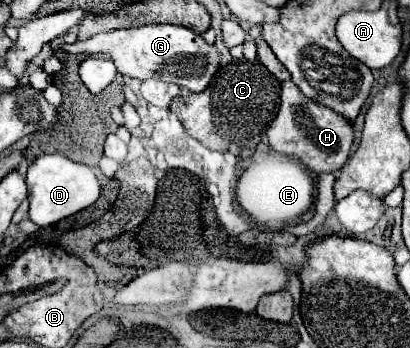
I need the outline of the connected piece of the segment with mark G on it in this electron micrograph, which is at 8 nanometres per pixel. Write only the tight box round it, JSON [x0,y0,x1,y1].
[63,25,219,93]

